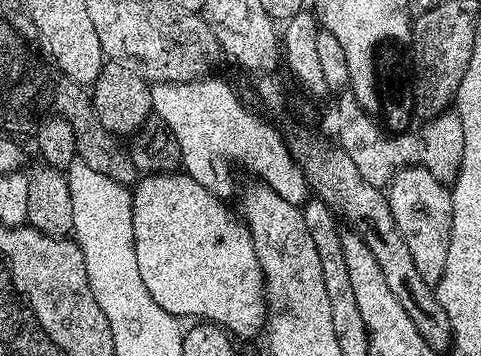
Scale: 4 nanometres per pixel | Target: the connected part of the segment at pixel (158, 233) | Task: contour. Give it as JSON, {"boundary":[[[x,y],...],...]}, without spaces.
{"boundary":[[[185,172],[176,173],[148,174],[141,177],[132,190],[134,252],[138,256],[142,284],[146,284],[146,292],[154,296],[158,308],[181,320],[212,322],[237,339],[252,338],[265,329],[268,308],[264,305],[262,268],[250,232],[233,211],[233,215],[228,211],[229,203],[225,199],[207,191]]]}

